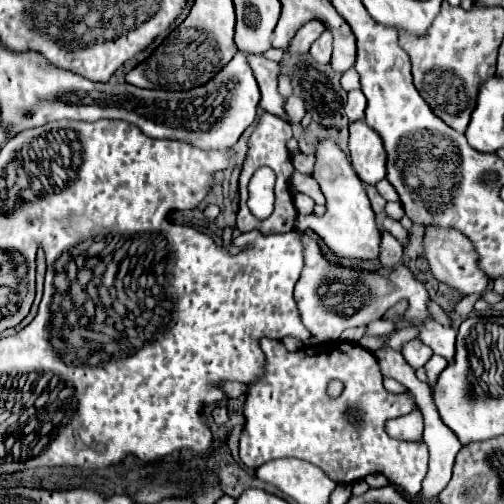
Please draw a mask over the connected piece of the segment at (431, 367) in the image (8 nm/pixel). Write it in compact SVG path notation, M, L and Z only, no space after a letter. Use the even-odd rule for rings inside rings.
M434 354L426 364L424 364L424 368L426 368L426 372L428 372L428 386L430 386L430 390L434 390L434 384L436 384L436 380L438 380L438 374L446 368L446 360L442 358L442 356L438 356L438 354Z

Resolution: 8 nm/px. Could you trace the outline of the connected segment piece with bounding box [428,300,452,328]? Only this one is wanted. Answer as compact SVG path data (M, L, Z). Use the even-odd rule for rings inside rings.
M430 301L428 304L428 309L431 315L434 317L434 320L438 320L442 326L446 326L446 328L450 328L452 326L452 320L450 320L450 316L442 310L442 308L435 303L434 301Z

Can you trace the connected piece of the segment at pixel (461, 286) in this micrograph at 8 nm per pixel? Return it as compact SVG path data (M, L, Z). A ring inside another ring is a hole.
M426 228L424 236L424 250L426 258L430 264L430 270L436 280L448 284L452 290L468 296L468 294L480 294L488 286L488 278L478 272L478 262L476 262L476 252L472 248L472 242L464 236L458 234L456 230L442 230L442 228Z

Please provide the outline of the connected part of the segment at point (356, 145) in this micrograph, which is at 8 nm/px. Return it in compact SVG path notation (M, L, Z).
M364 120L350 124L350 162L364 184L376 184L386 176L386 152L382 140Z

